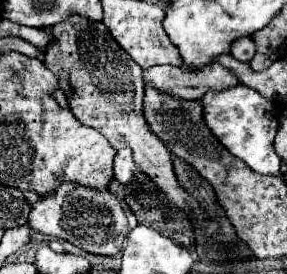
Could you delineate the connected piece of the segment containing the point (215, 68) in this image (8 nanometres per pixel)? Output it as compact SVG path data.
M211 64L203 70L181 70L177 66L153 66L143 70L143 80L155 90L185 100L201 100L207 92L223 92L239 86L239 78L221 64Z

